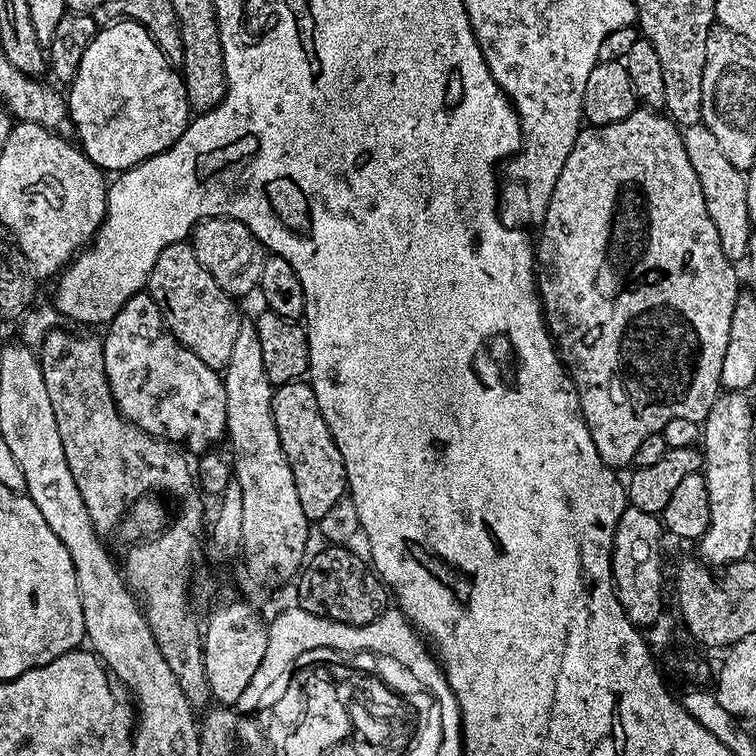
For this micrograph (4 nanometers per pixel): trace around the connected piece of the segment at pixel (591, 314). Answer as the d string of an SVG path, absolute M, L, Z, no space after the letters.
M637 110L631 112L622 122L610 122L609 124L598 124L585 127L578 134L574 142L574 150L570 150L570 158L566 158L566 166L562 166L562 174L558 174L558 183L554 186L554 194L550 194L550 206L546 210L542 221L544 229L540 232L540 244L534 248L534 267L536 269L536 290L540 293L540 302L544 310L544 323L548 325L548 333L552 335L552 343L556 345L556 352L560 356L560 363L568 371L572 384L580 396L580 412L584 421L588 424L590 438L594 438L594 446L598 450L598 458L607 468L621 470L628 468L632 463L638 446L642 446L642 438L650 438L655 432L663 433L666 422L673 418L690 418L690 422L700 424L710 414L710 406L717 400L722 391L720 379L722 378L722 358L726 358L726 342L730 342L730 314L734 314L734 302L742 290L742 284L736 281L736 272L733 261L722 254L722 242L718 242L718 230L714 230L714 222L706 210L706 198L702 194L702 186L698 182L698 174L694 174L694 166L690 166L690 158L686 154L686 146L681 129L667 115L656 110Z

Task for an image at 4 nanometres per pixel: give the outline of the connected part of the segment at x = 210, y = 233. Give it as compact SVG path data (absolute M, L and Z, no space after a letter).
M211 216L208 220L201 220L195 228L192 229L190 243L194 254L198 258L198 262L210 274L210 278L214 278L214 282L218 282L218 286L229 296L233 298L241 298L247 292L255 293L257 291L260 279L262 278L262 266L266 259L266 249L254 234L250 234L250 230L246 226L242 226L242 222L231 220L225 216Z

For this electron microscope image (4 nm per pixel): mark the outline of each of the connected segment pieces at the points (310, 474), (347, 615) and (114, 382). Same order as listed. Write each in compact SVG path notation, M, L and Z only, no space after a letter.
M304 380L281 384L272 393L274 426L278 426L278 442L282 442L282 454L290 462L290 474L294 474L294 490L298 490L298 502L302 502L302 514L310 522L319 522L334 506L345 499L348 480L344 476L342 454L318 410L318 398L312 385Z
M324 546L321 552L313 551L307 557L295 581L298 607L318 618L330 618L350 626L366 626L384 613L390 604L389 589L375 571L370 570L365 557L355 556L352 550L348 546Z
M147 291L131 296L126 306L122 306L122 310L118 310L118 314L114 314L112 321L106 325L105 332L108 333L103 333L102 343L106 378L110 382L116 409L129 422L146 434L167 440L169 444L183 446L189 453L203 454L215 449L216 443L225 439L228 423L223 375L217 369L206 366L198 354L186 350L186 346L176 341L172 331L164 325L154 298Z

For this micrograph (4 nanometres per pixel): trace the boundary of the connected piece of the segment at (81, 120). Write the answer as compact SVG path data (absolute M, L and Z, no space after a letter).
M119 20L116 24L110 25L109 28L101 28L97 31L96 37L90 42L90 46L86 46L86 54L82 54L82 66L78 66L78 74L71 80L69 88L72 89L66 92L68 114L71 127L76 127L76 132L80 135L79 147L85 156L89 156L100 169L108 174L125 172L127 168L133 168L134 165L141 164L143 160L149 160L158 154L162 154L171 144L178 142L178 138L185 132L190 123L188 95L186 94L183 75L164 57L162 50L158 50L154 38L150 38L148 31L141 24L136 24L132 20Z

